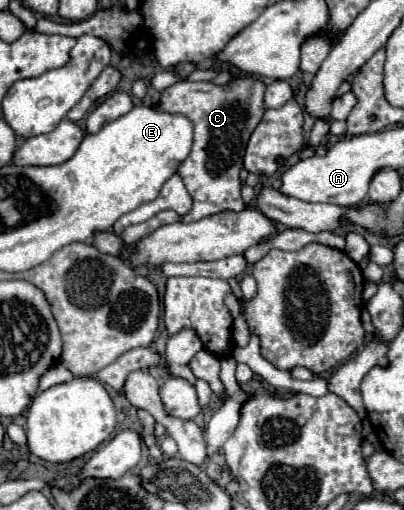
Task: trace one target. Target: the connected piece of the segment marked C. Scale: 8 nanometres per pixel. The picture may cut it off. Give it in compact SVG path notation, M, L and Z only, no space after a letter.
M235 77L231 85L215 85L211 81L179 81L171 87L167 87L161 93L159 101L159 111L167 113L181 113L193 121L195 127L195 141L189 157L179 165L179 175L183 177L183 183L187 185L187 191L193 197L193 209L181 217L183 223L193 223L203 217L221 213L221 211L243 211L247 205L241 199L241 181L239 181L239 171L243 167L243 153L247 147L247 141L255 129L255 125L261 121L265 105L263 105L263 93L265 85L261 81L249 79L249 77Z

